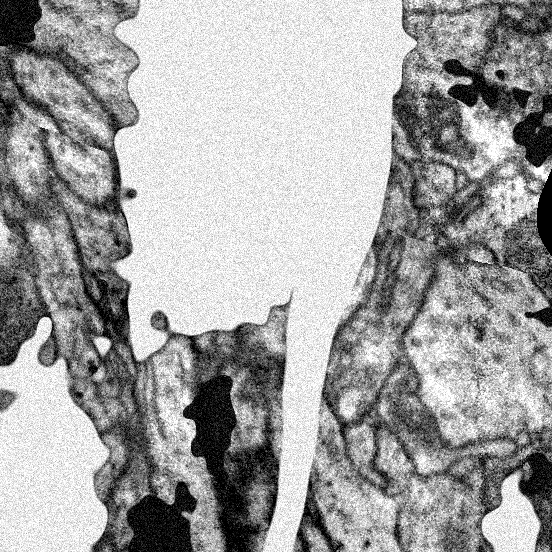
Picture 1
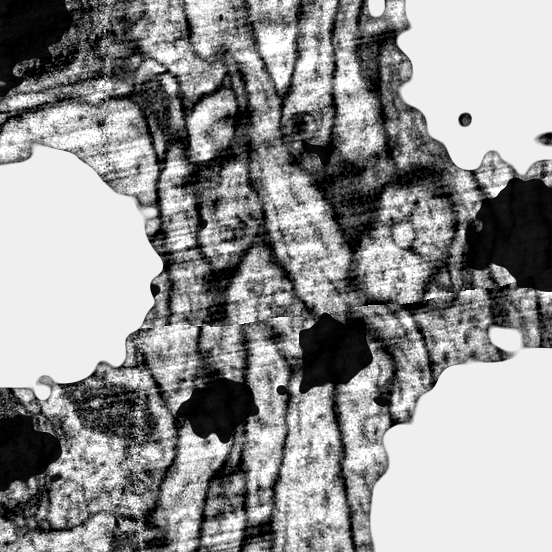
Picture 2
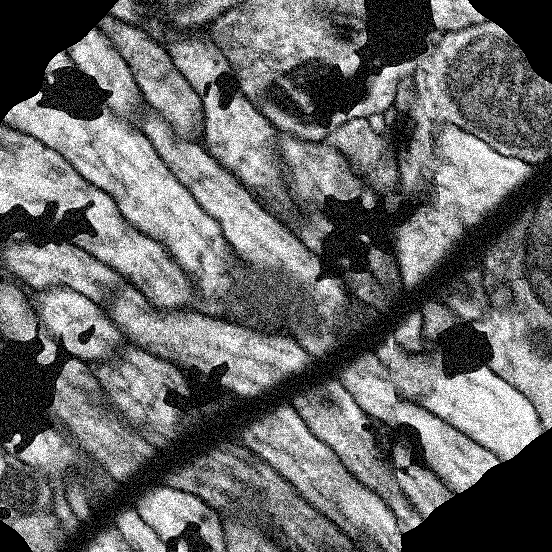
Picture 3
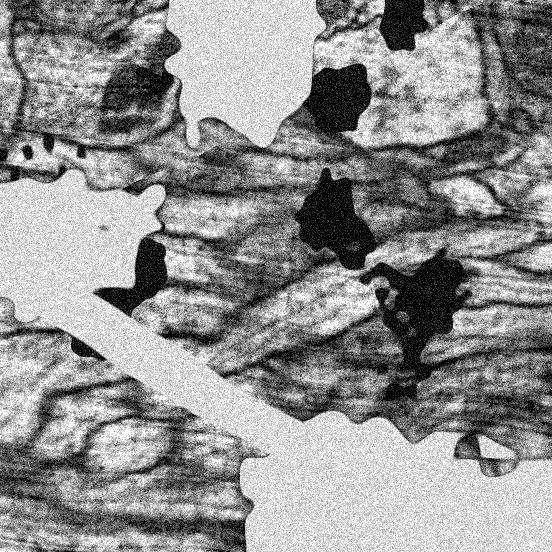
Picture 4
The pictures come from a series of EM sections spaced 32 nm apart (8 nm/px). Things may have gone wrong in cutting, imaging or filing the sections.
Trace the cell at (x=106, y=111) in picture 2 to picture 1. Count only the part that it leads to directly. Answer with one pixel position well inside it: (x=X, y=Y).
(x=495, y=363)

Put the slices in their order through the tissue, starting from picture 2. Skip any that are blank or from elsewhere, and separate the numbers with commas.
2, 4, 3, 1

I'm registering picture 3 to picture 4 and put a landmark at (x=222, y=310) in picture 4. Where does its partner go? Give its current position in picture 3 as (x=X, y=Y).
(x=183, y=300)

